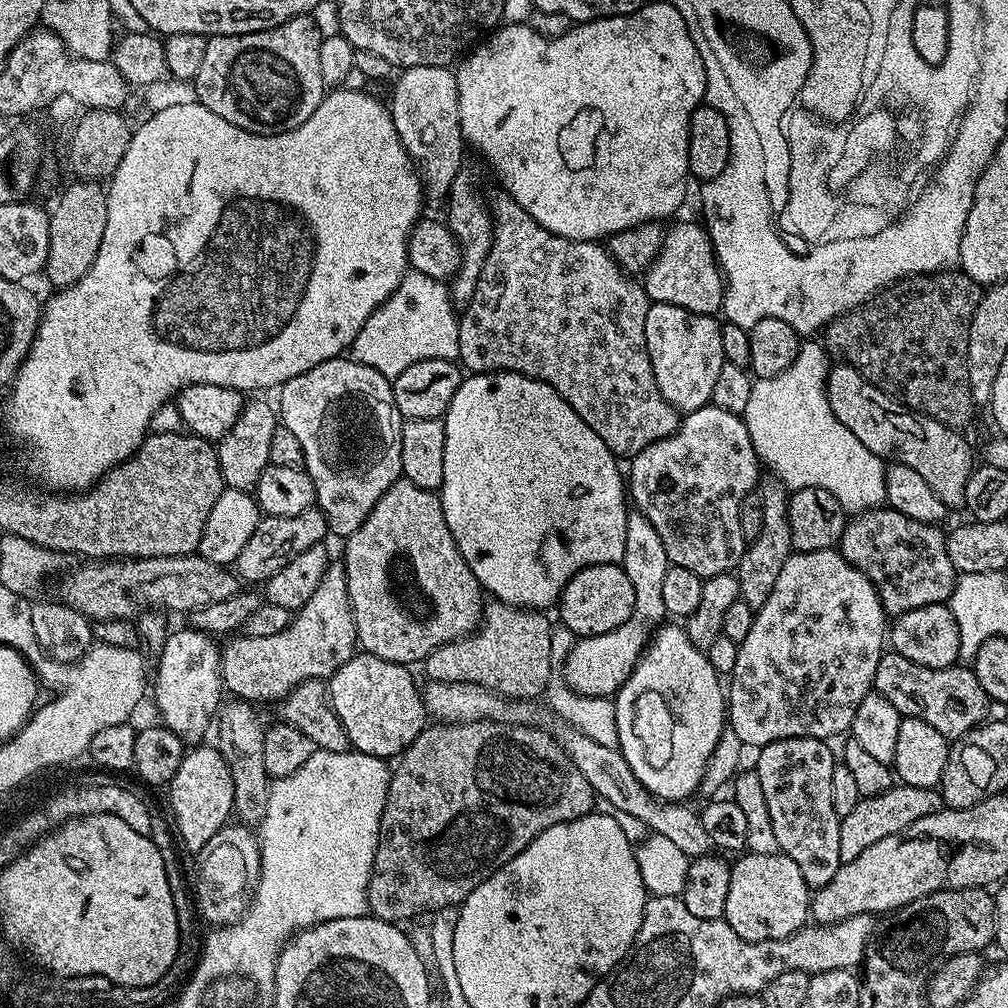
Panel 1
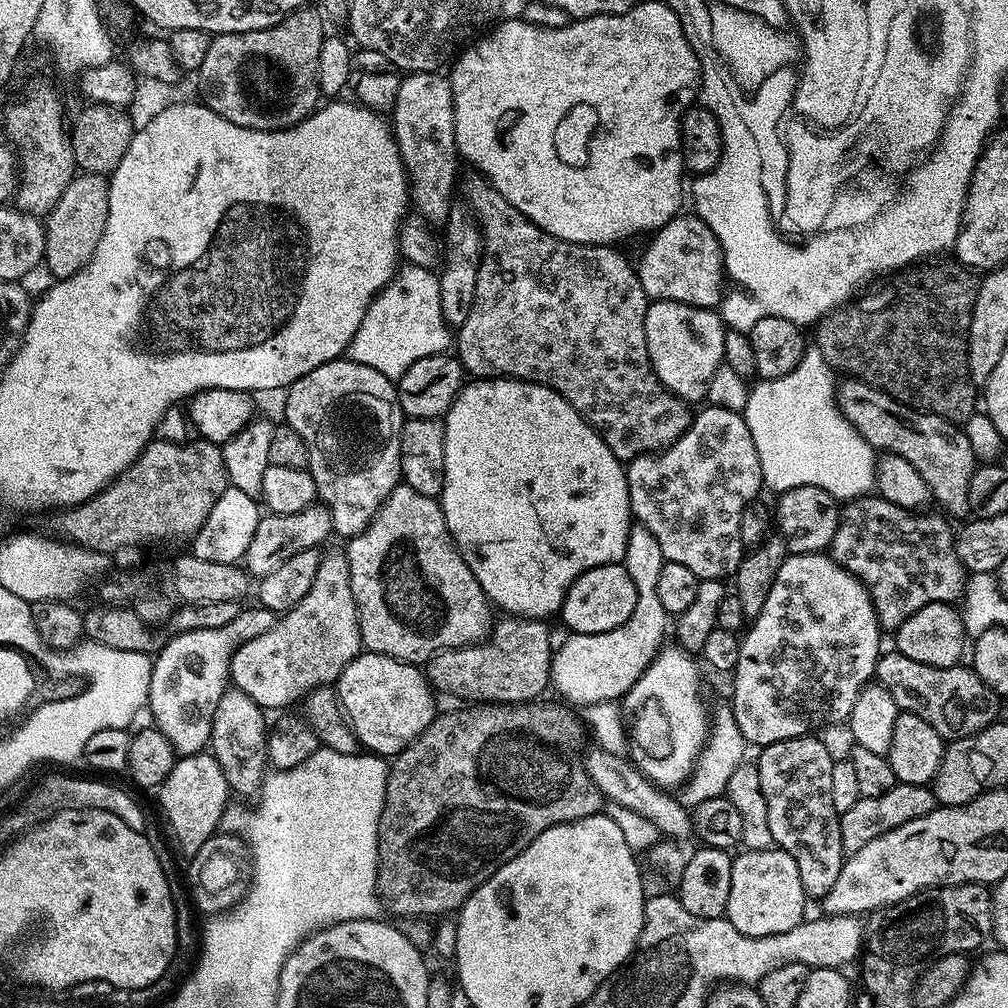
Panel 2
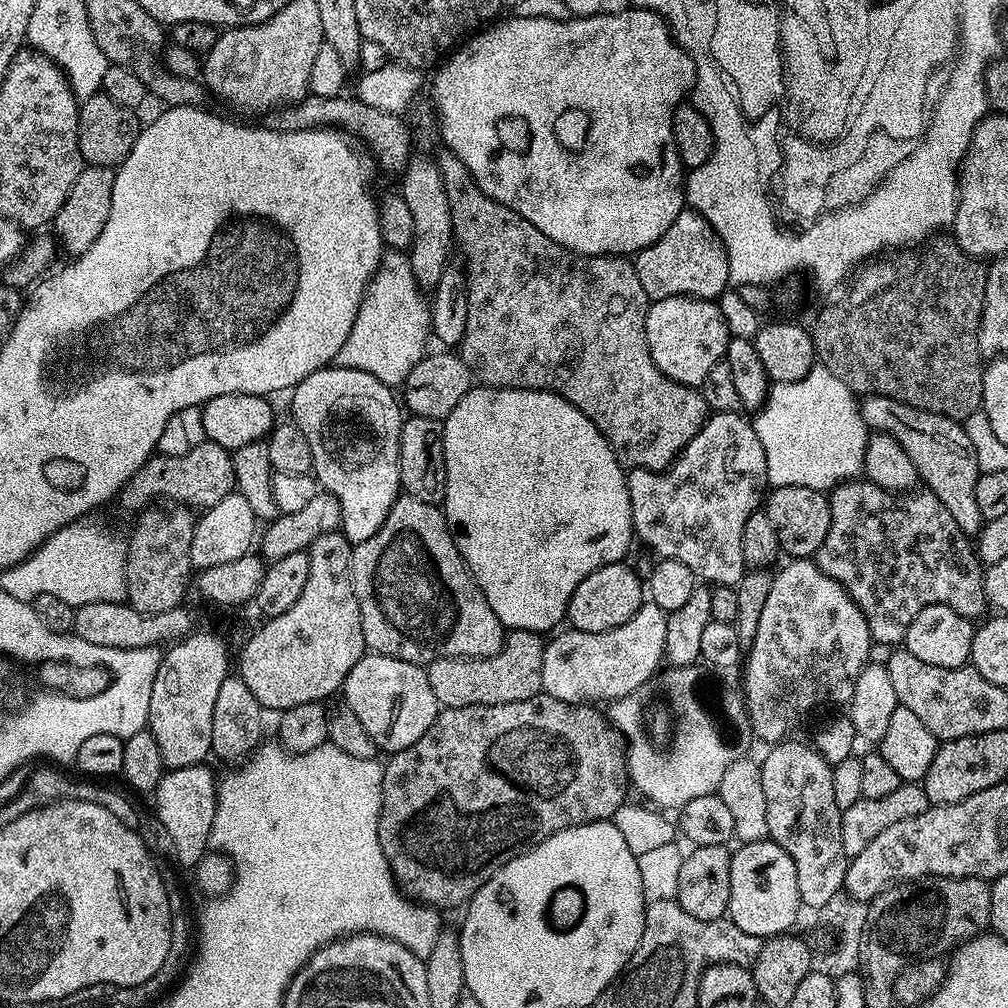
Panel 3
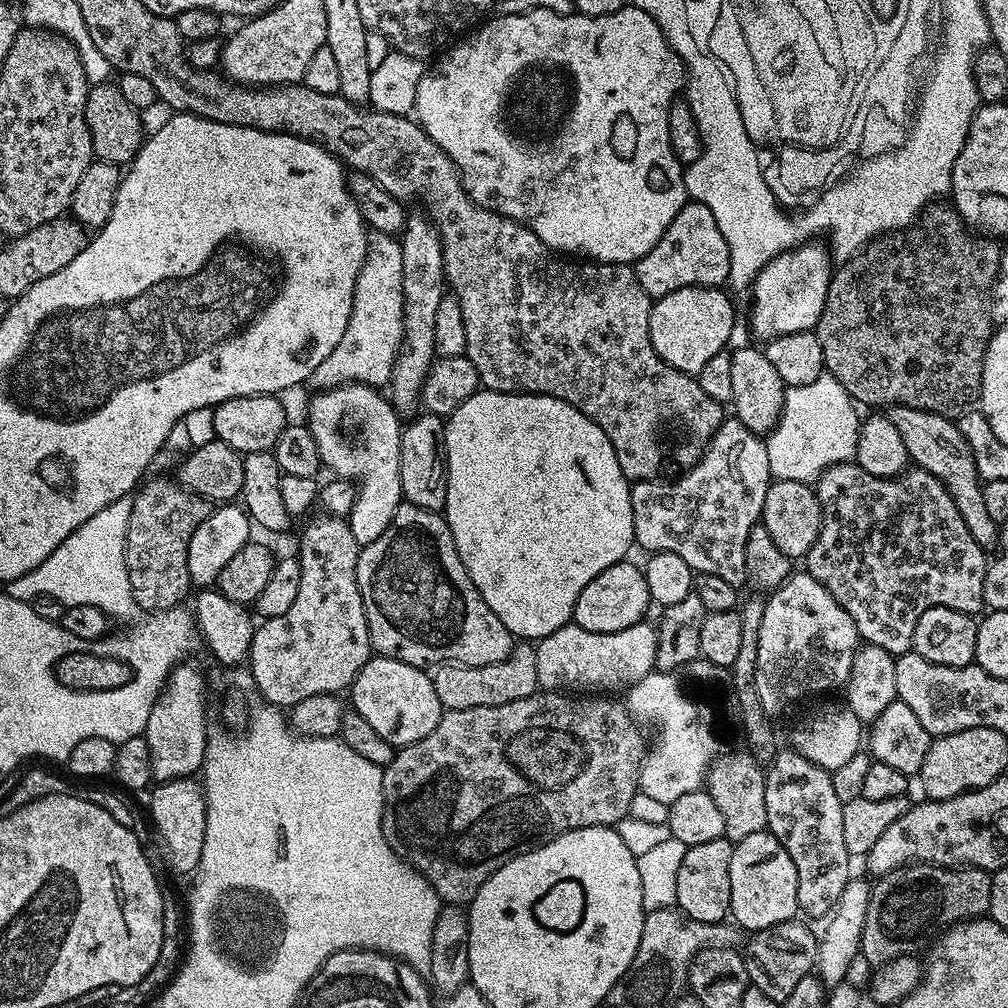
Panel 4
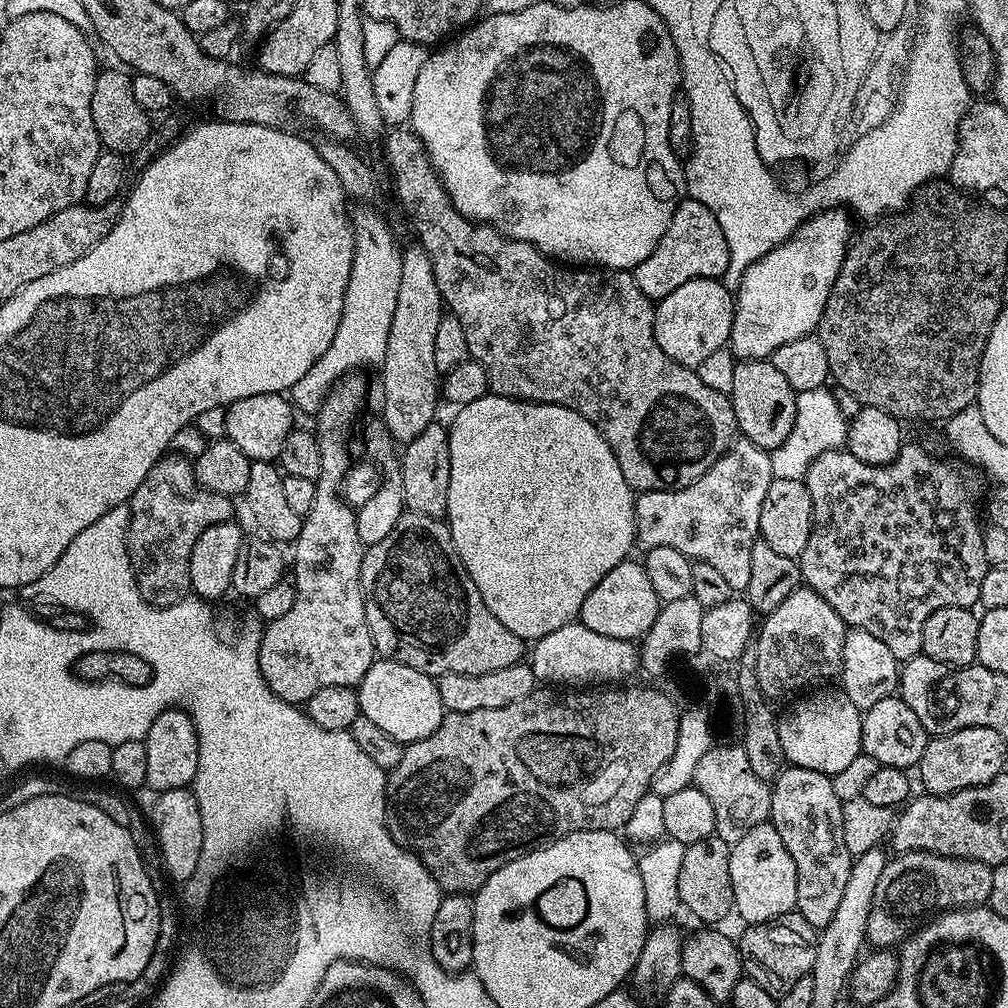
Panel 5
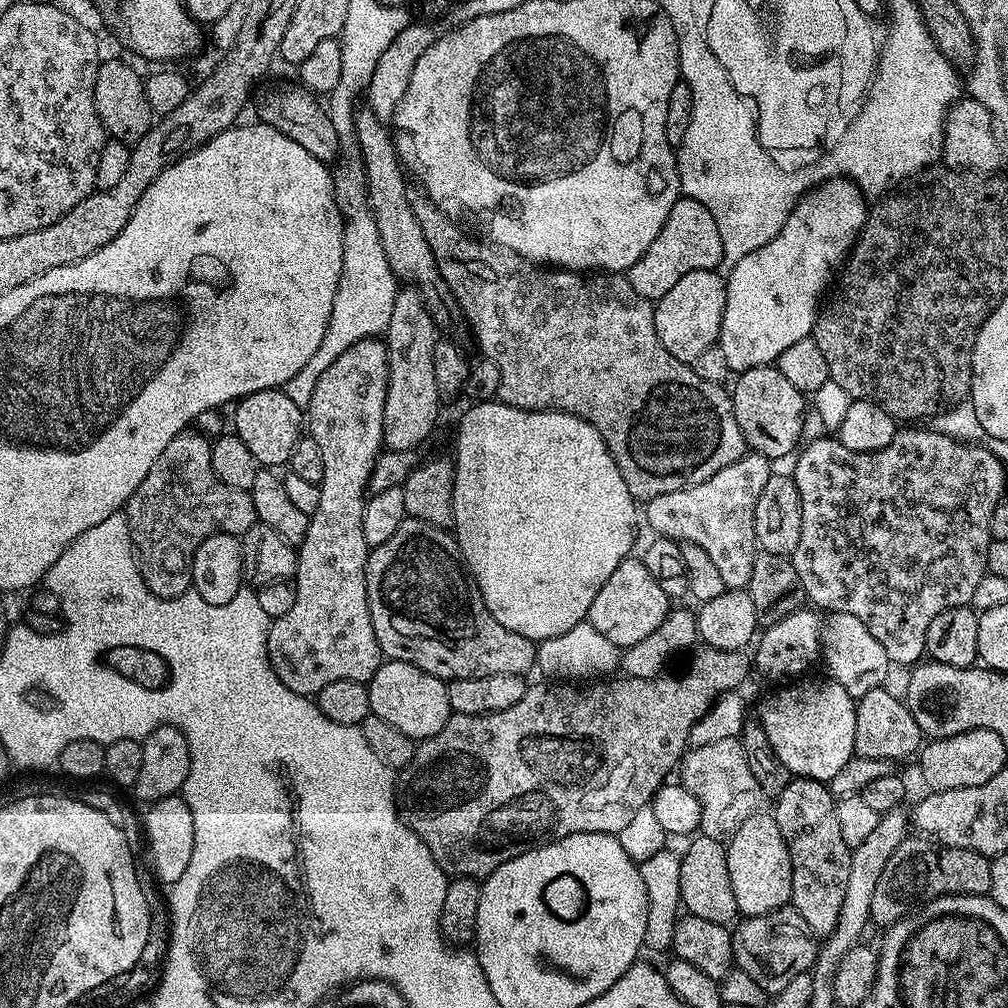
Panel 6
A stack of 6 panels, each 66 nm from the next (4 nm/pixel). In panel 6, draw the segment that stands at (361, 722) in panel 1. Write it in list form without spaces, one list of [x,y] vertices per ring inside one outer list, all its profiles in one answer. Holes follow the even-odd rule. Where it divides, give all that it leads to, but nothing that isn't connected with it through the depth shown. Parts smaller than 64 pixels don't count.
[[[385,659],[372,679],[367,681],[370,694],[371,715],[382,718],[382,722],[390,722],[394,730],[402,730],[402,734],[419,742],[428,736],[438,734],[442,726],[446,726],[448,717],[453,715],[448,697],[448,684],[418,670],[418,666]]]

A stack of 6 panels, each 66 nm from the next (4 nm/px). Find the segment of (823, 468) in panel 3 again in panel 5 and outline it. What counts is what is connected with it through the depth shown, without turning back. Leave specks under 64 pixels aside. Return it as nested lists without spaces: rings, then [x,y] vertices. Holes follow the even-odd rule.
[[[822,387],[796,394],[796,416],[792,419],[792,428],[788,431],[787,438],[770,452],[772,475],[775,479],[803,480],[810,462],[814,462],[818,454],[845,447],[848,438],[846,412],[844,416],[839,402],[828,391],[827,387]]]

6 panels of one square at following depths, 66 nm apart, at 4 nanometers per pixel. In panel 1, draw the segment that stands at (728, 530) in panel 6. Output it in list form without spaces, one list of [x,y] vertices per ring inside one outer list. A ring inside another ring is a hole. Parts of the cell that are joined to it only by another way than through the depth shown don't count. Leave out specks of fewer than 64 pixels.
[[[711,406],[694,410],[681,419],[674,435],[646,446],[646,450],[631,457],[630,464],[632,469],[626,472],[626,488],[631,503],[635,511],[641,512],[650,526],[658,530],[658,538],[662,538],[662,546],[666,546],[669,564],[682,566],[702,578],[732,572],[740,565],[746,547],[740,510],[742,502],[751,497],[748,495],[752,487],[754,492],[761,483],[762,473],[762,461],[756,455],[754,442],[741,417]]]

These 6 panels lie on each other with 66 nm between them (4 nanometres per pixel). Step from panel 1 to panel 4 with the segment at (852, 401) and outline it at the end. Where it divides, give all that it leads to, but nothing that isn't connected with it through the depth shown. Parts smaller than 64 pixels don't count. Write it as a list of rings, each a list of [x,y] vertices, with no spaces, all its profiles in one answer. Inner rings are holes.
[[[901,404],[891,405],[886,415],[890,422],[894,422],[902,442],[906,442],[909,461],[915,467],[934,474],[934,478],[942,482],[950,498],[954,498],[954,506],[958,506],[958,514],[962,514],[966,530],[974,534],[974,542],[978,542],[982,549],[995,549],[1000,539],[1000,525],[994,518],[990,518],[989,512],[986,511],[986,502],[982,502],[982,481],[976,469],[974,454],[964,435],[960,433],[959,423],[946,416],[939,416],[926,410],[914,410]]]

